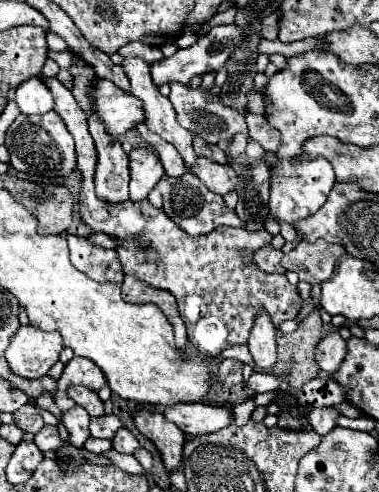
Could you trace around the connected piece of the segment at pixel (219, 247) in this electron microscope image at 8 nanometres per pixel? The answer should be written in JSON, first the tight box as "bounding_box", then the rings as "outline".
{"bounding_box":[44,79,302,357],"outline":[[[44,79],[54,95],[56,113],[66,123],[76,139],[78,171],[82,173],[80,187],[80,217],[96,233],[106,233],[118,239],[116,253],[124,275],[132,275],[156,289],[168,289],[176,301],[180,317],[186,323],[188,341],[208,357],[218,357],[230,345],[248,345],[254,319],[264,311],[272,319],[276,331],[286,319],[296,319],[302,309],[302,297],[296,285],[290,285],[286,275],[270,275],[260,271],[242,251],[252,253],[272,241],[266,229],[248,231],[244,227],[218,227],[208,235],[190,237],[168,219],[162,209],[156,209],[148,199],[108,203],[98,199],[94,191],[96,149],[88,133],[86,115],[80,111],[74,95],[58,79]]]}

